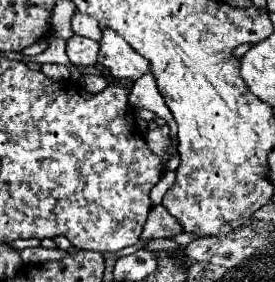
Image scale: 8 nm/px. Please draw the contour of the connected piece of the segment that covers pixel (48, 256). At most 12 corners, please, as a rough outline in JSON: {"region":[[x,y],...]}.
{"region":[[42,246],[18,250],[25,263],[60,260],[69,254]]}

